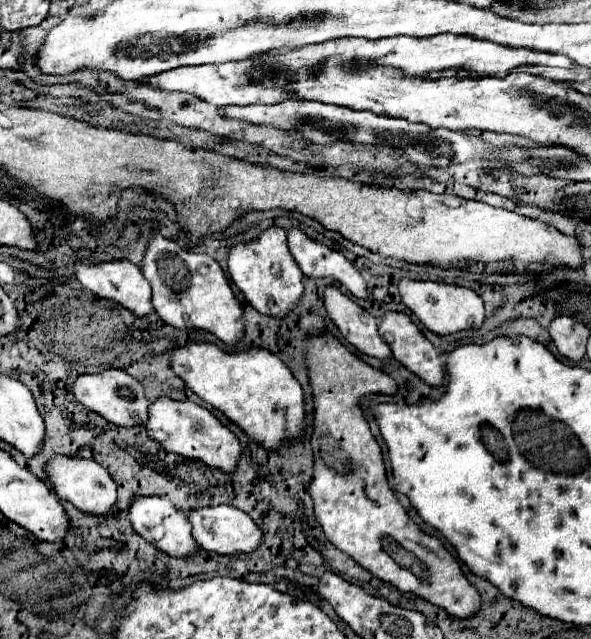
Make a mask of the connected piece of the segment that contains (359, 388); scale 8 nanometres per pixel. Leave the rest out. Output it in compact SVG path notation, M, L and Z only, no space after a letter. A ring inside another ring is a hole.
M331 335L307 339L307 367L313 387L315 429L311 447L315 453L315 479L309 493L315 503L315 517L327 539L341 551L349 553L361 567L371 571L399 591L415 593L417 597L445 609L459 619L471 619L481 609L481 595L461 573L457 559L437 539L423 533L409 517L387 483L381 447L369 429L361 411L361 401L367 395L395 395L397 383L383 371L373 369L351 351L347 351ZM383 537L393 537L403 549L415 553L429 569L429 581L421 581L411 571L399 567L381 547Z

